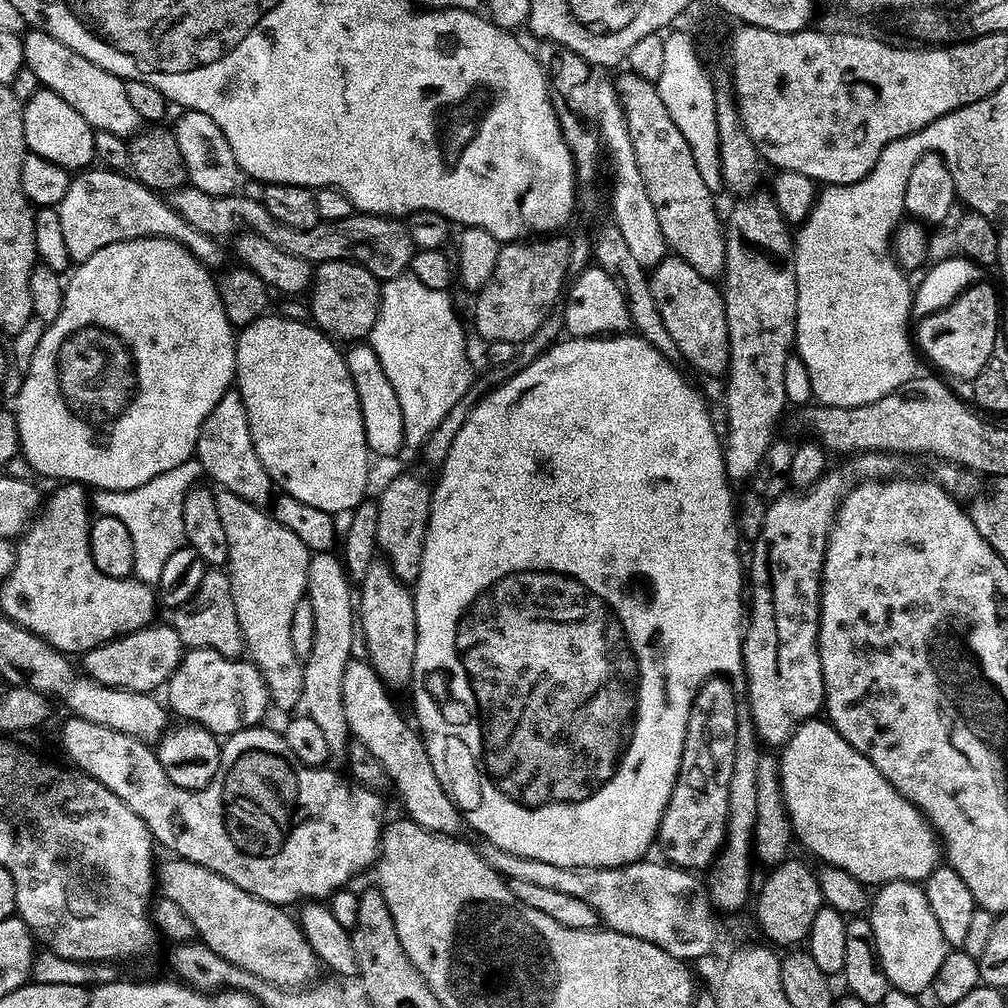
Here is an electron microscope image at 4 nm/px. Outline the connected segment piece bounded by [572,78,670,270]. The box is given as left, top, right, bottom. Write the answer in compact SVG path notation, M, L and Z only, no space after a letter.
M589 78L585 84L578 86L572 95L574 106L581 116L588 121L600 137L606 164L612 167L612 216L623 240L632 251L638 266L651 270L669 255L670 249L662 230L658 226L658 214L650 203L650 194L646 194L646 182L642 182L642 170L638 170L638 158L634 158L634 146L630 143L630 130L626 130L626 118L620 105L620 94L615 83L609 80Z

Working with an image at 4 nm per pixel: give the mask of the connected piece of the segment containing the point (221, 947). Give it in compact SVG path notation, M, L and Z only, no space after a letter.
M168 858L158 868L158 892L163 899L176 903L186 918L190 918L199 943L214 950L218 958L226 958L226 962L254 974L259 980L278 988L299 990L309 987L322 972L319 958L304 937L297 917L288 913L291 911L251 896L234 886L234 882L222 878L222 874L198 866L198 862Z

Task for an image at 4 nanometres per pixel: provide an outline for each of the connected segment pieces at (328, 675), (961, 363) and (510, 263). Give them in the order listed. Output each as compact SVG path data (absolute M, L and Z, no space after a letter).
M335 551L314 552L308 558L306 598L314 610L314 646L308 659L303 661L303 711L322 730L329 753L347 753L350 733L346 710L342 707L342 674L348 661L353 659L352 643L358 640L358 608L354 603L354 584L344 569L344 561Z
M975 283L946 307L921 319L920 329L914 332L919 351L924 351L941 368L941 373L961 376L964 382L971 381L982 366L986 366L986 358L990 358L990 350L994 350L998 338L996 327L1000 324L1000 308L996 305L996 292L984 283Z
M548 234L543 238L528 238L523 242L508 242L498 254L498 266L494 266L494 274L490 274L490 282L480 289L476 300L476 332L484 342L510 342L517 346L528 340L542 326L544 321L553 315L552 307L559 305L562 293L569 277L571 239L564 234Z

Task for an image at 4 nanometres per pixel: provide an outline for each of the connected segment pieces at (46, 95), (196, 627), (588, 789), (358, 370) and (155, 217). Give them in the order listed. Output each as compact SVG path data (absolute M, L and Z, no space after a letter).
M41 87L39 92L35 92L28 100L23 101L24 105L24 147L29 152L38 154L50 162L69 170L84 170L96 160L94 150L94 138L96 132L58 94Z
M209 567L202 574L202 582L194 598L182 606L171 609L170 623L178 636L182 638L185 649L213 648L231 660L239 660L245 655L242 626L238 626L238 613L234 610L234 594L230 578L224 568Z
M638 334L561 339L534 362L530 362L530 366L507 377L503 384L495 385L488 395L477 402L470 418L466 418L462 430L458 430L458 438L454 438L454 446L450 446L446 462L438 469L440 477L434 480L430 518L422 550L422 566L412 593L416 611L416 653L410 685L412 708L416 711L415 723L434 766L434 774L438 774L438 782L442 782L446 794L456 803L456 808L462 813L463 823L467 827L469 824L474 831L481 832L492 843L493 849L501 848L510 854L539 858L542 862L554 862L554 866L571 868L617 868L641 859L647 853L644 851L650 846L653 847L660 819L666 810L666 802L670 802L670 794L678 778L678 766L686 742L688 715L692 709L691 703L686 702L686 696L684 700L684 688L689 688L689 693L694 694L704 685L705 680L743 677L742 646L746 627L746 604L745 601L744 604L740 601L742 564L740 568L740 552L736 549L737 517L734 515L733 489L724 469L722 440L719 435L716 437L716 432L712 429L712 416L708 413L708 404L704 401L703 394L690 381L684 380L683 374L672 363L669 357L654 350L654 346L650 346L650 342L646 342Z
M356 342L349 348L351 349L345 351L345 360L358 394L358 402L362 410L363 433L366 434L368 449L375 457L376 455L392 456L405 445L402 408L398 403L398 394L395 393L394 386L390 385L390 380L369 343Z
M92 166L73 175L70 190L66 190L66 198L62 198L56 213L62 222L62 235L74 262L90 258L90 254L98 254L102 246L110 246L114 242L157 236L176 240L186 246L209 270L225 267L224 248L220 245L223 243L217 237L194 230L194 226L190 226L182 214L175 212L161 193L138 183L131 174Z

